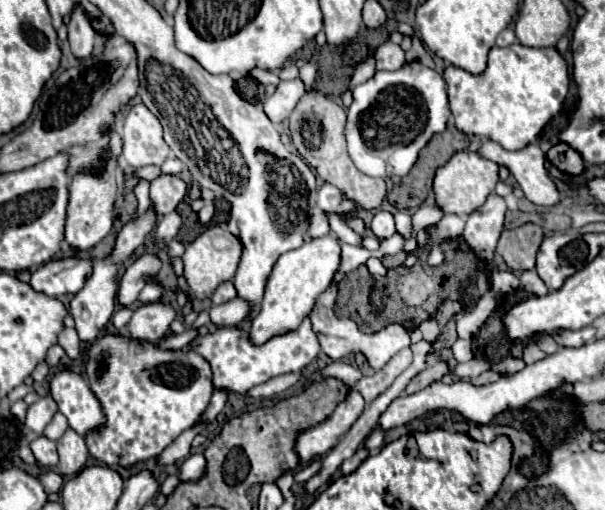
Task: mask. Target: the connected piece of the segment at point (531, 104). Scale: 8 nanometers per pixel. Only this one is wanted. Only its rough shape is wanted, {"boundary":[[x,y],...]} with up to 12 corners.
{"boundary":[[492,47],[480,75],[448,65],[456,129],[532,143],[570,85],[554,47]]}

